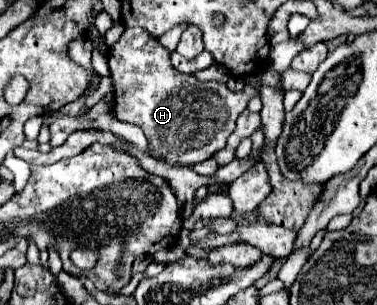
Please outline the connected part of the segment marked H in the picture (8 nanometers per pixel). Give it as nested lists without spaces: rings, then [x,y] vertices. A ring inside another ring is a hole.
[[[141,27],[125,29],[119,41],[109,49],[107,63],[113,79],[113,117],[123,123],[131,123],[143,129],[149,147],[147,153],[155,159],[163,159],[169,165],[181,165],[191,167],[195,163],[211,159],[221,147],[225,147],[227,137],[233,133],[235,119],[239,113],[247,107],[247,101],[253,95],[259,95],[257,89],[247,87],[245,93],[225,93],[225,83],[207,81],[201,83],[193,75],[181,75],[171,65],[170,52],[153,37],[149,31]]]

